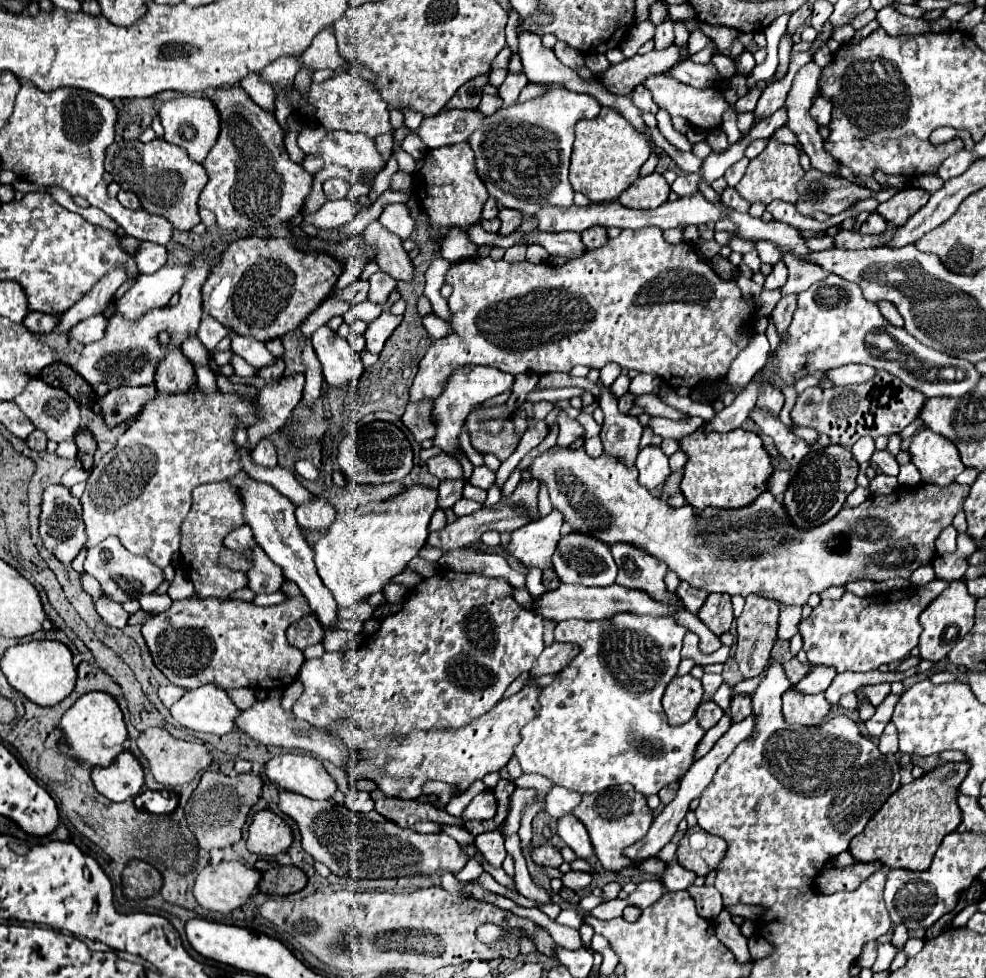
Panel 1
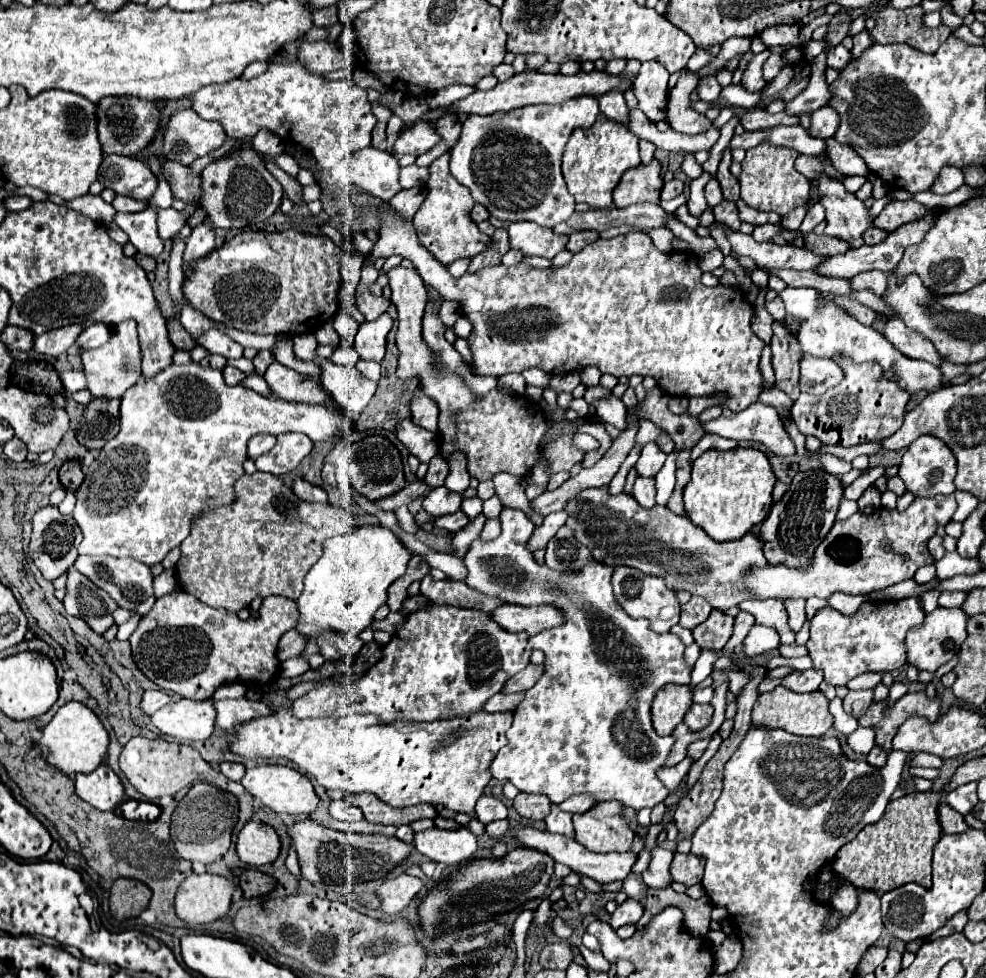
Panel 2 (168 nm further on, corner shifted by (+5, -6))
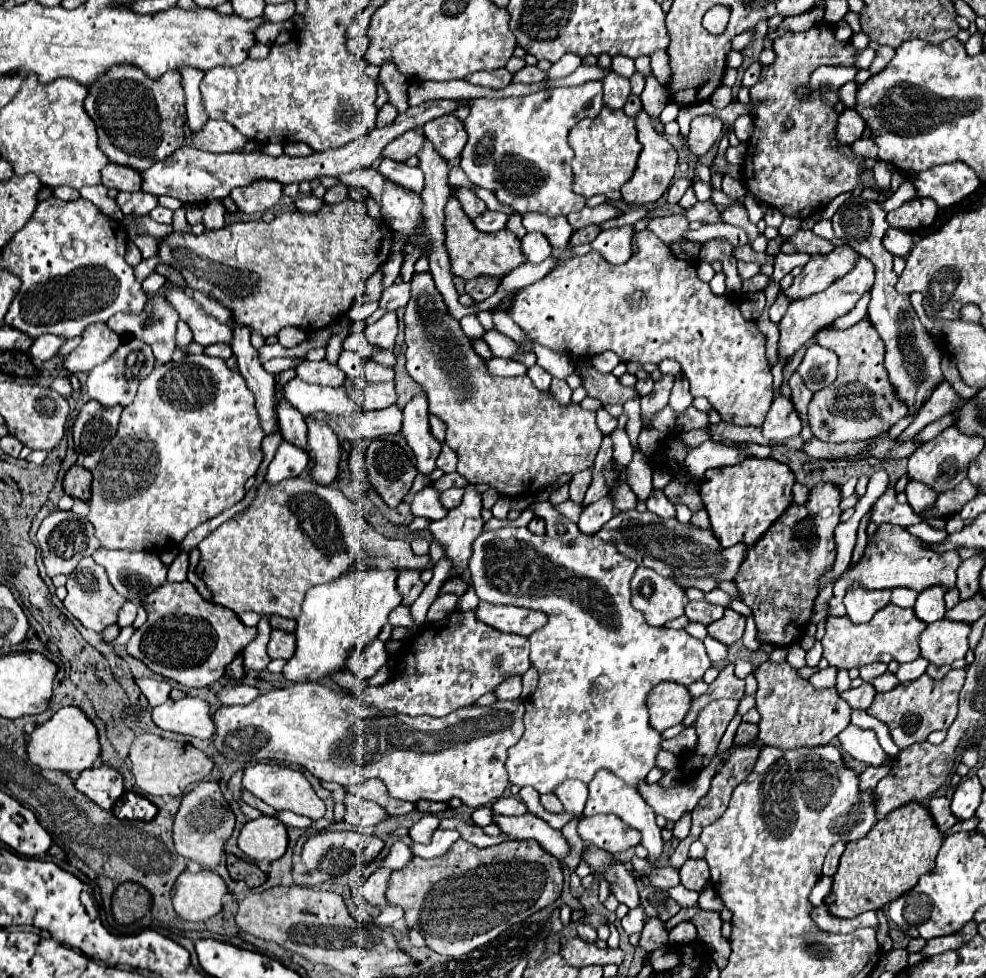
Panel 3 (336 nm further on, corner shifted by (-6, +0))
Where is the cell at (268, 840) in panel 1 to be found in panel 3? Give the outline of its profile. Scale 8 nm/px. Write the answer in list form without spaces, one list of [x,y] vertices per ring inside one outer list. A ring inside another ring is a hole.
[[[257,817],[247,821],[237,839],[239,849],[255,861],[275,861],[287,849],[285,825],[275,817]]]

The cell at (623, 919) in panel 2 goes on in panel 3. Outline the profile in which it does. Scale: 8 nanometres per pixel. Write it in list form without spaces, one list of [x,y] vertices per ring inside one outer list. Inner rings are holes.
[[[637,907],[637,909],[631,909],[623,919],[621,919],[621,925],[625,929],[627,935],[631,933],[641,933],[643,931],[643,907]]]

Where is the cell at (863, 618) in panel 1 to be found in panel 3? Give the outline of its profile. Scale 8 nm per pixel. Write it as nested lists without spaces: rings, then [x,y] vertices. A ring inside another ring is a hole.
[[[887,605],[869,623],[863,625],[849,623],[849,617],[829,617],[823,637],[823,657],[829,661],[829,665],[839,669],[859,669],[875,661],[889,663],[891,659],[909,663],[919,657],[919,635],[925,627],[927,625],[919,621],[911,609],[901,609],[897,605]]]

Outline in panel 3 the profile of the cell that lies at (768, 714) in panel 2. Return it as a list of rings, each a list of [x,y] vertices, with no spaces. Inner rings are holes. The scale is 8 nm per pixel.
[[[767,659],[755,669],[755,679],[759,685],[755,707],[761,713],[759,741],[763,745],[779,749],[827,745],[851,721],[851,707],[839,697],[835,687],[815,689],[807,679],[799,677],[799,673],[787,661],[773,663]]]

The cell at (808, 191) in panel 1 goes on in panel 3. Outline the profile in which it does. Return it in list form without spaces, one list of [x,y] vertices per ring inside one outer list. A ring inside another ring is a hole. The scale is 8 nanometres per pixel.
[[[819,221],[819,223],[815,223],[813,233],[815,233],[815,235],[821,235],[821,237],[825,237],[825,239],[829,239],[829,241],[833,241],[835,245],[845,245],[847,243],[843,241],[843,239],[835,237],[835,233],[833,233],[833,229],[831,229],[831,221]]]

